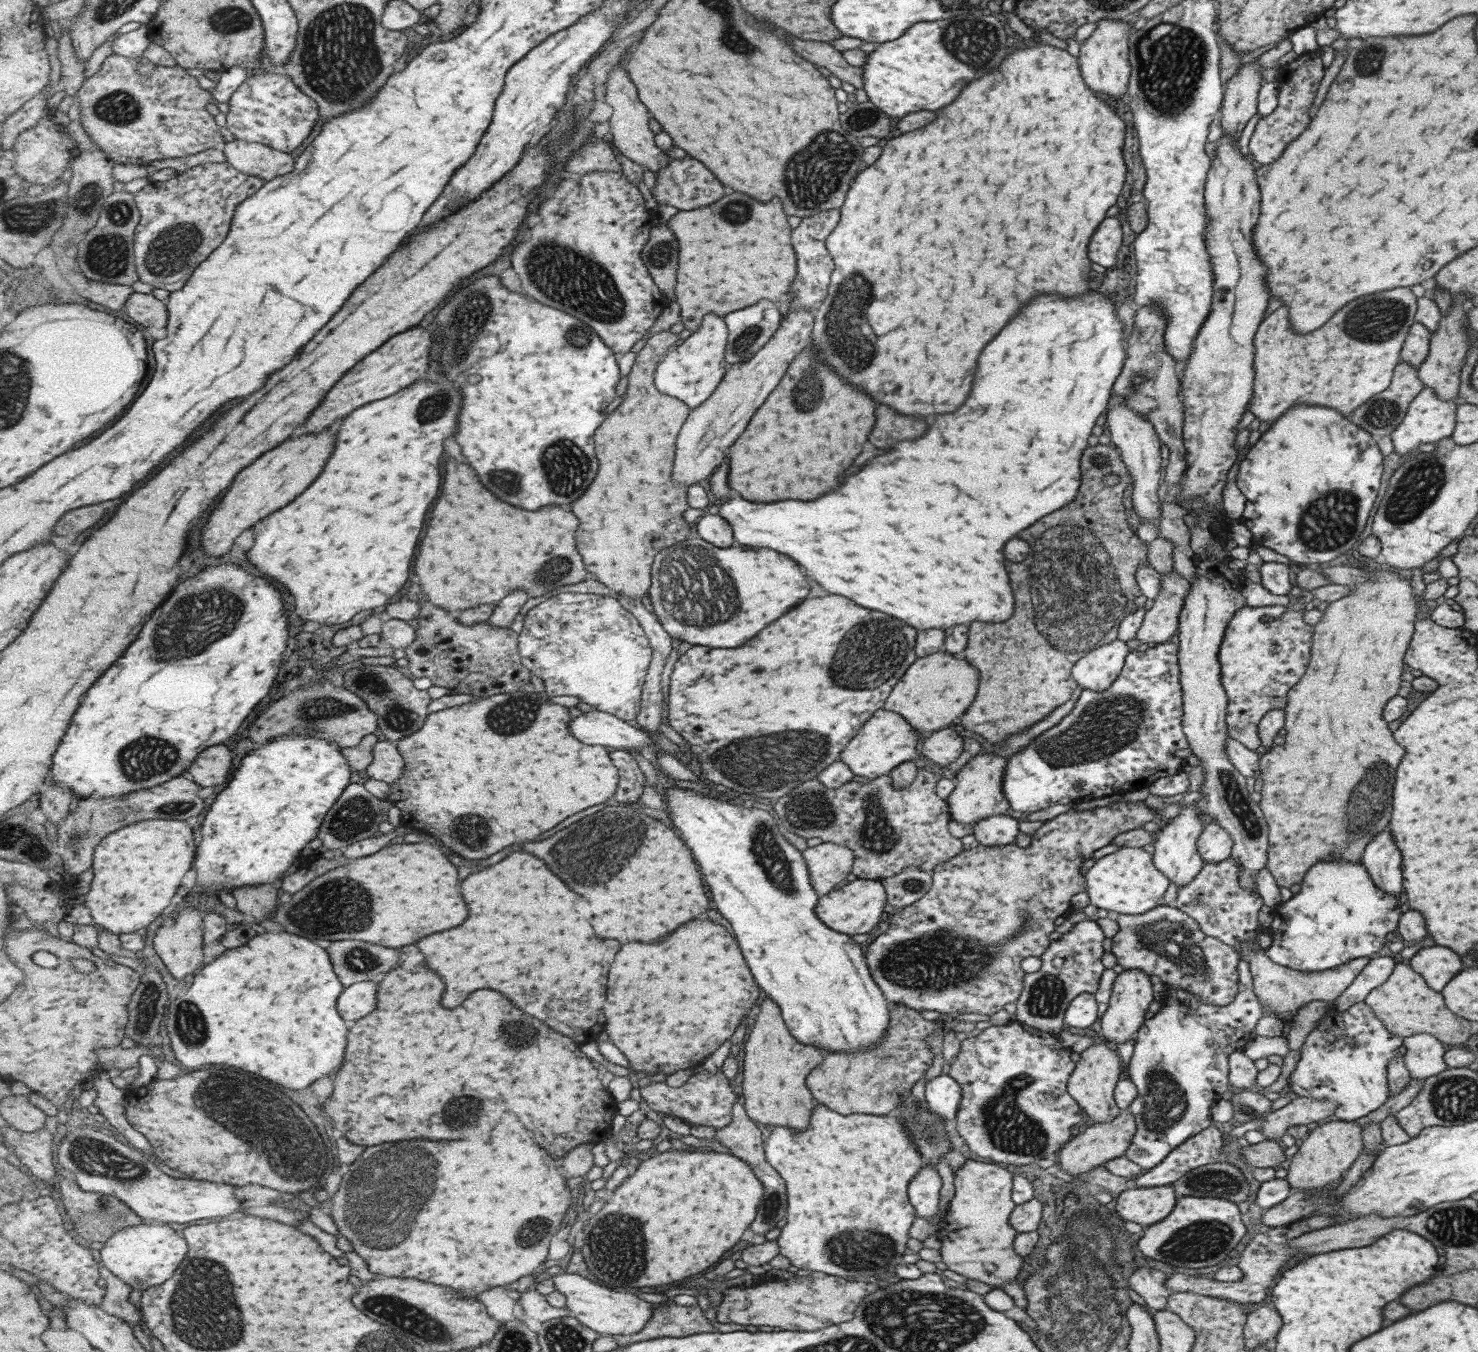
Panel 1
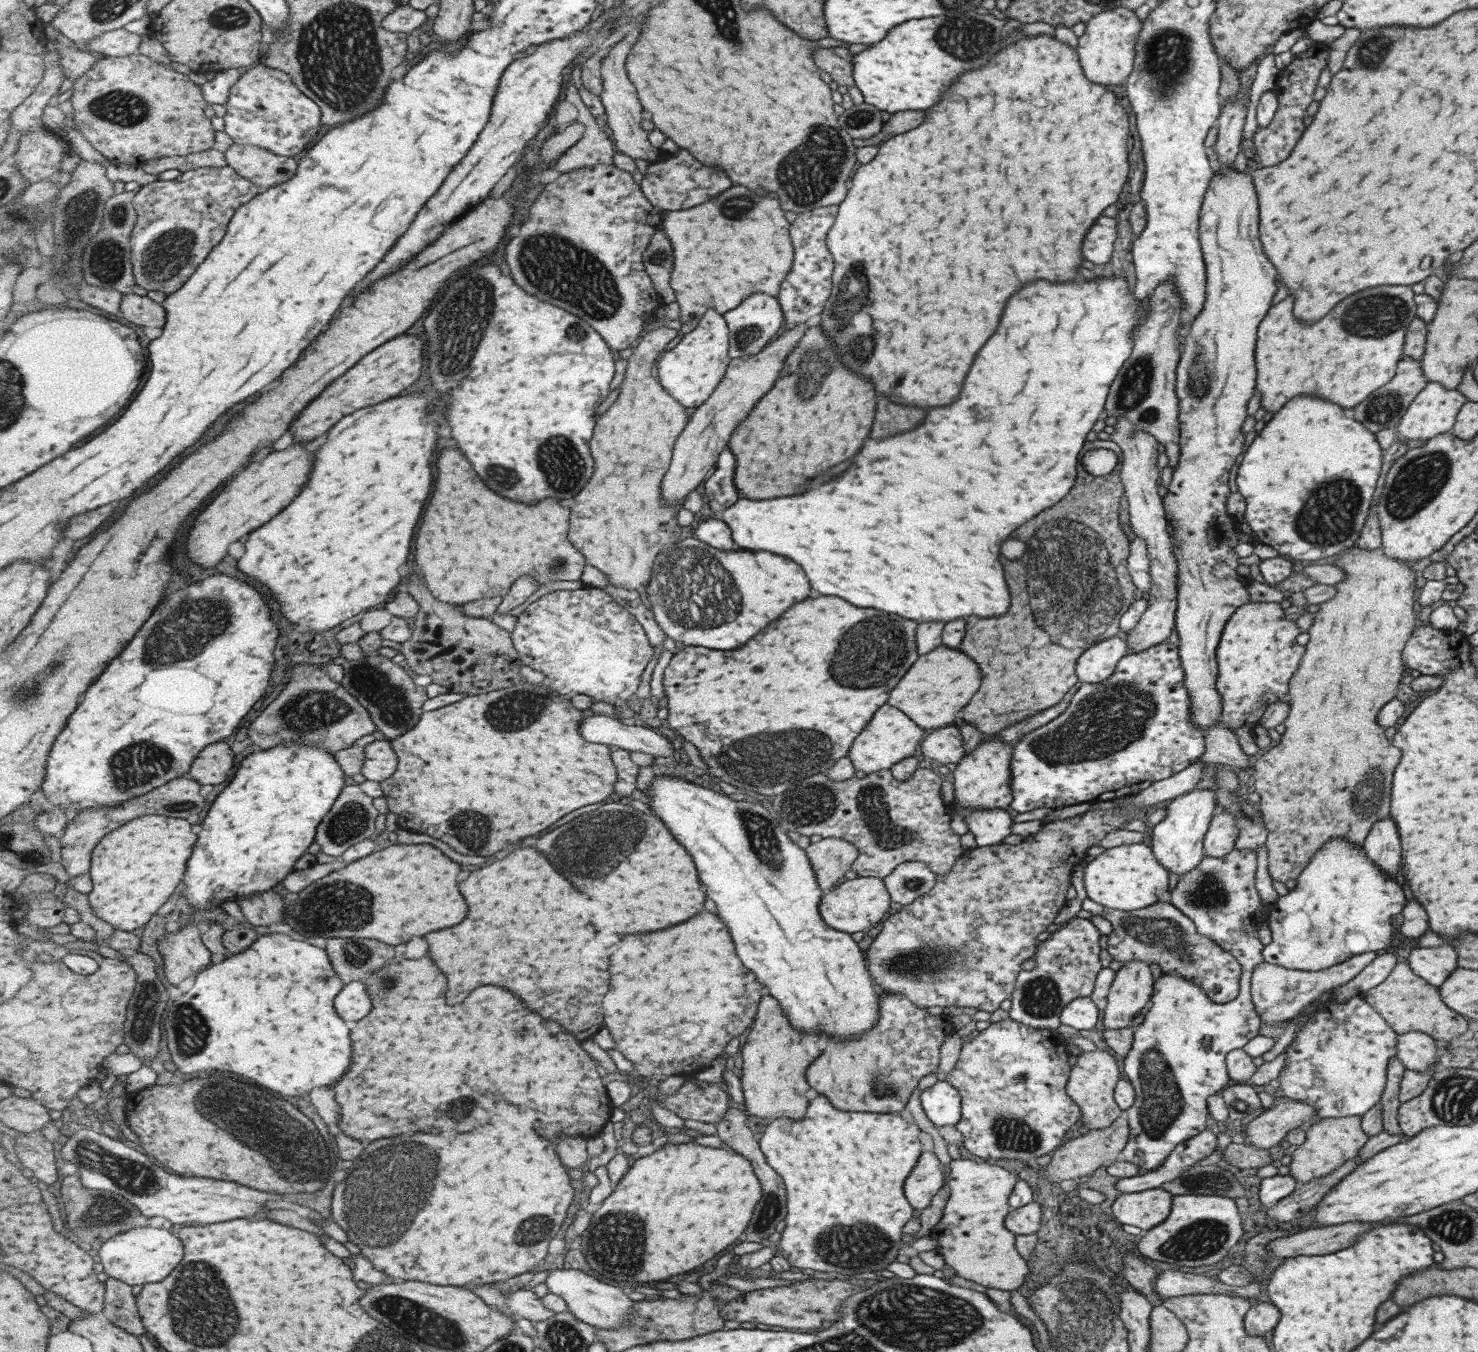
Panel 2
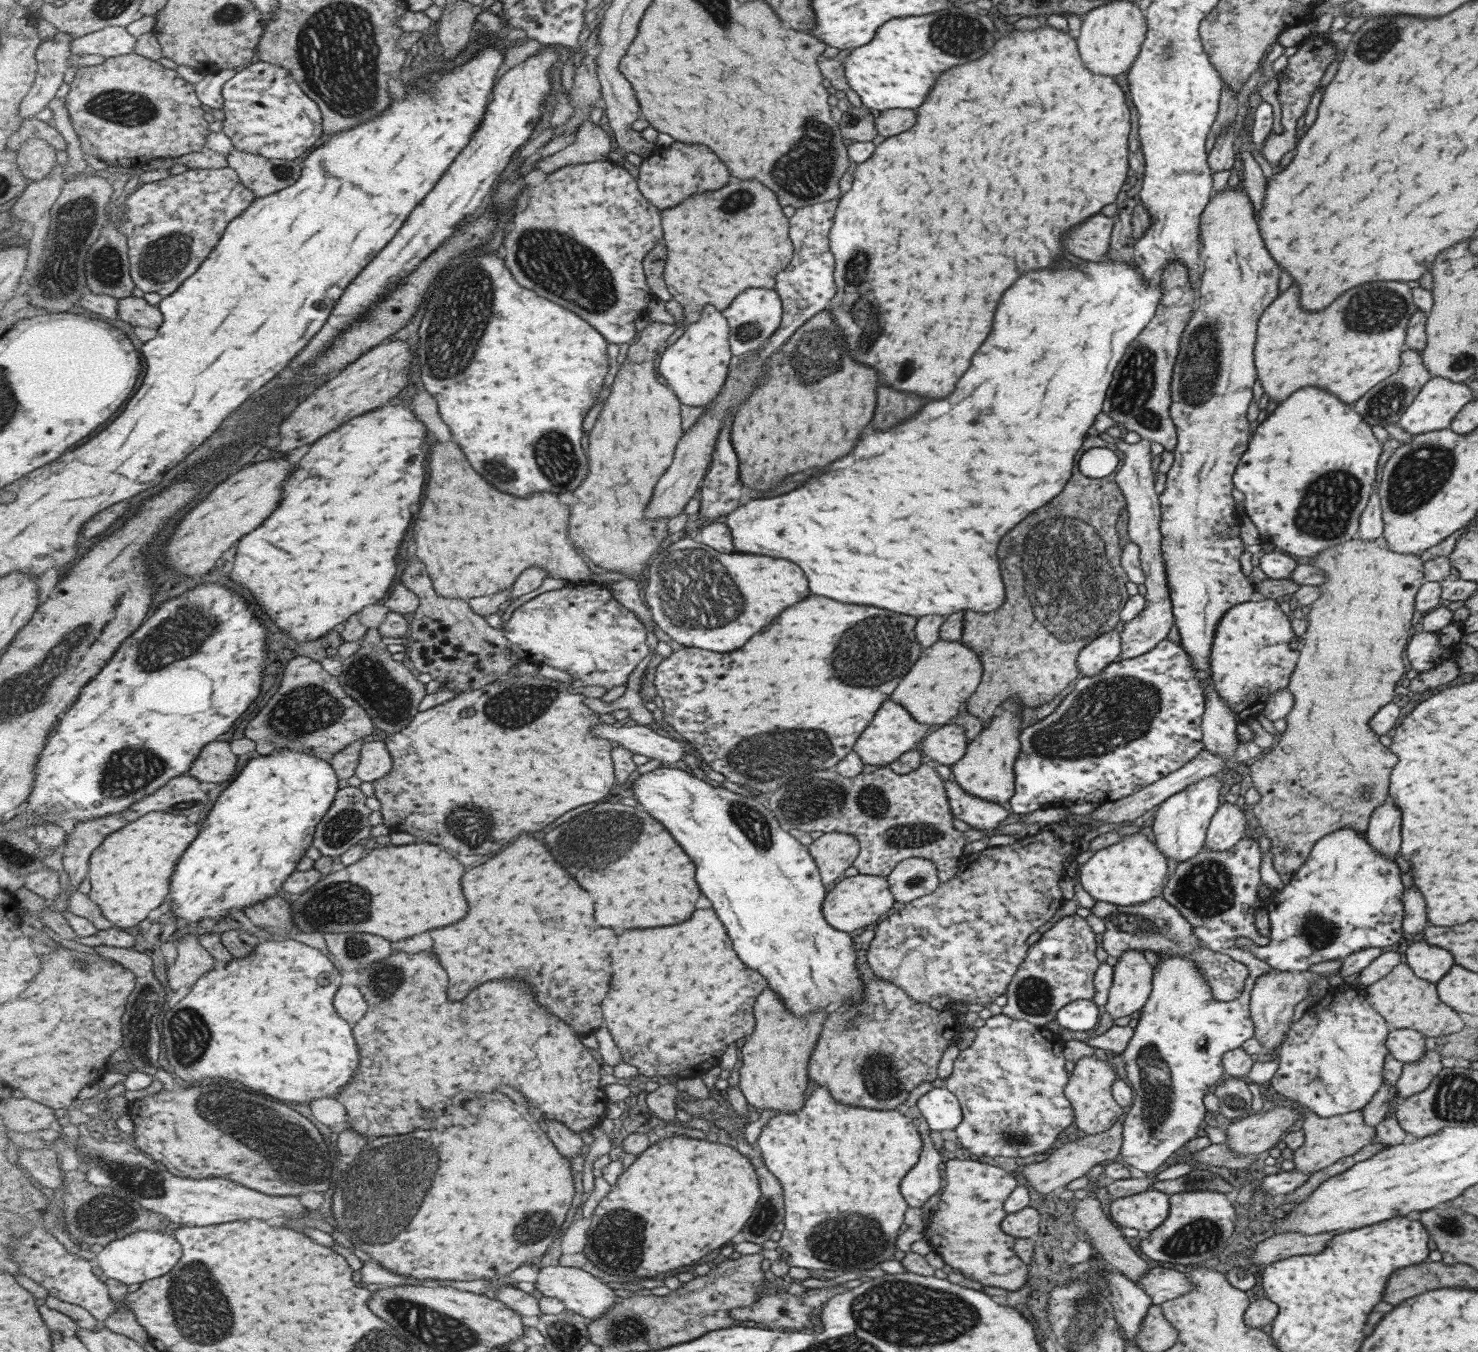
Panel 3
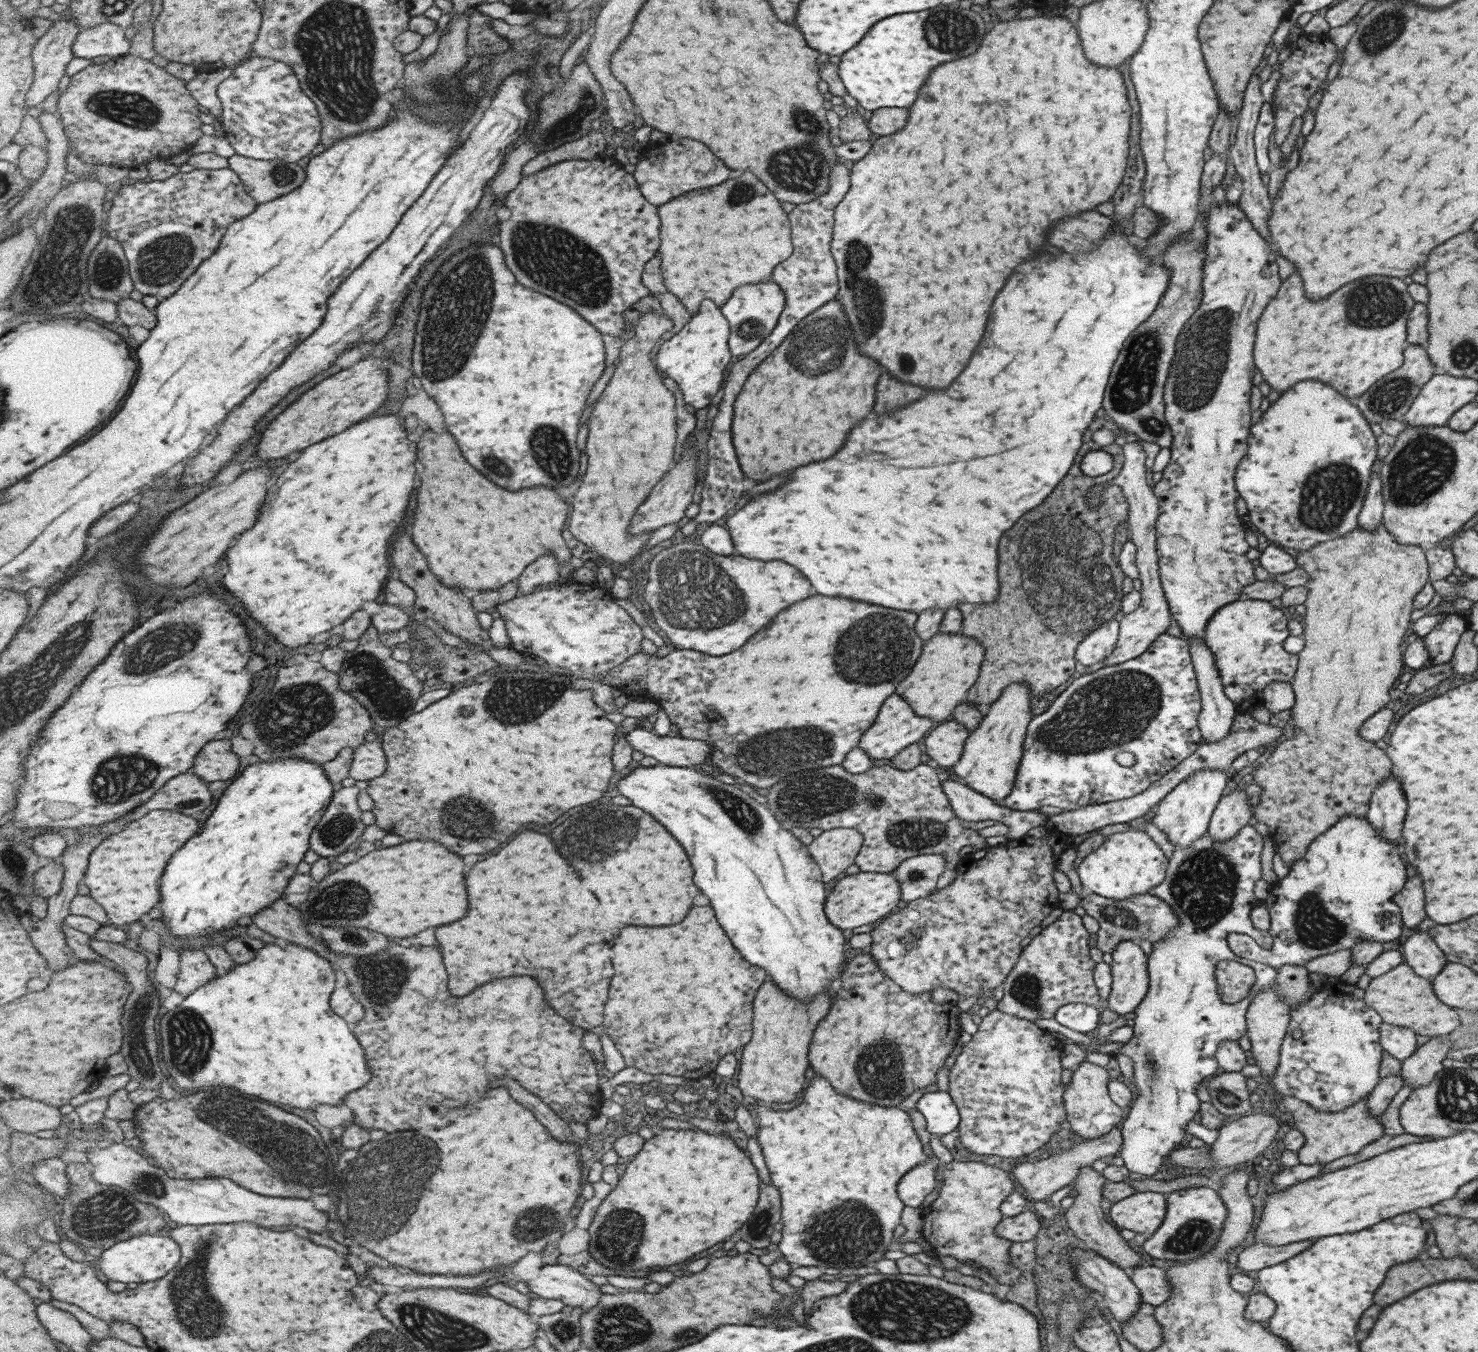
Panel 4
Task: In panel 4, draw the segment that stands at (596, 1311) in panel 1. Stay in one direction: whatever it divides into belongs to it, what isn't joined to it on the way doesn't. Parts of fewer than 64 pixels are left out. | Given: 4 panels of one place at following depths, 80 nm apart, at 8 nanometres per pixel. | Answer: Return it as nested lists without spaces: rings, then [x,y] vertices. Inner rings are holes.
[[[560,1261],[553,1265],[542,1264],[536,1278],[523,1282],[538,1297],[559,1299],[584,1312],[600,1303],[603,1294],[599,1285],[587,1279],[583,1272]]]

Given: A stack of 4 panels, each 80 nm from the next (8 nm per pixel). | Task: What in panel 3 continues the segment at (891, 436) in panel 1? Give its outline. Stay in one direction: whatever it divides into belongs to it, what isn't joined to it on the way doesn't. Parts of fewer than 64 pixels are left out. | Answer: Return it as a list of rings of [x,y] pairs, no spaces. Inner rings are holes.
[[[885,384],[877,386],[877,408],[871,424],[877,430],[887,430],[903,418],[915,414],[921,408],[923,400],[919,396],[903,396],[903,392],[895,392]]]

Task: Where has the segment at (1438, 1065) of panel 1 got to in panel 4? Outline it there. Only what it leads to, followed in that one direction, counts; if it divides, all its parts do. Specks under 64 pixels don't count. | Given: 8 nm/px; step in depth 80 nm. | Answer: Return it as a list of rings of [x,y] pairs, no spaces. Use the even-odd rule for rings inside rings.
[[[1382,1023],[1379,1024],[1378,1033],[1379,1046],[1397,1060],[1405,1060],[1416,1050],[1415,1033],[1409,1028]]]

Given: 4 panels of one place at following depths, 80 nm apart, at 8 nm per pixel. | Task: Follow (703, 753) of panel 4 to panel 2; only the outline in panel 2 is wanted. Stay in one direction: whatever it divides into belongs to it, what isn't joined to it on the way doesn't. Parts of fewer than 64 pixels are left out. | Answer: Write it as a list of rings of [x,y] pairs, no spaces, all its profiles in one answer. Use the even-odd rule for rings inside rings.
[[[594,714],[583,722],[583,736],[591,742],[608,744],[612,748],[631,752],[644,752],[653,757],[673,756],[675,746],[670,738],[644,726],[623,724],[619,719]]]

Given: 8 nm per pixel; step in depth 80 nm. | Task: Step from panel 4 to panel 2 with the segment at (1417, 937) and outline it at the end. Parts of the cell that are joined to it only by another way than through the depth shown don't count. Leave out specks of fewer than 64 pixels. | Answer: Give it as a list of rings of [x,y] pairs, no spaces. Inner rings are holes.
[[[1451,946],[1412,948],[1407,956],[1407,965],[1416,976],[1435,988],[1439,988],[1441,982],[1458,968]]]

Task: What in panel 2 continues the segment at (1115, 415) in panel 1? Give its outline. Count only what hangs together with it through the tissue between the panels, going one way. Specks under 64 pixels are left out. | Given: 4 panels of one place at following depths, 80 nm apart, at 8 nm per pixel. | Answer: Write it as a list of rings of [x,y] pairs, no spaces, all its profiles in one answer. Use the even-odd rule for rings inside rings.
[[[1118,416],[1109,422],[1115,428],[1110,439],[1120,448],[1121,470],[1119,479],[1123,485],[1123,495],[1127,499],[1129,526],[1133,536],[1140,538],[1146,546],[1148,557],[1148,573],[1150,576],[1149,594],[1145,610],[1141,613],[1139,620],[1126,632],[1124,643],[1127,645],[1128,653],[1137,654],[1146,648],[1163,643],[1174,627],[1174,612],[1176,609],[1176,560],[1172,553],[1172,542],[1165,532],[1166,520],[1162,498],[1157,494],[1157,486],[1160,480],[1160,471],[1156,468],[1157,444],[1158,442],[1146,432],[1136,430],[1134,426],[1122,416]]]

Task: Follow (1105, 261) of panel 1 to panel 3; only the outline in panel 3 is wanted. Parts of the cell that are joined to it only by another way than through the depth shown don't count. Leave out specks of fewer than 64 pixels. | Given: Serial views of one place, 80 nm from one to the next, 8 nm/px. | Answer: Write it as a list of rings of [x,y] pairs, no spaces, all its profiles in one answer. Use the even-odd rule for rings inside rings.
[[[1103,214],[1091,216],[1083,224],[1077,224],[1063,236],[1063,248],[1083,260],[1097,262],[1101,256],[1108,254],[1109,232],[1111,232],[1111,220]]]

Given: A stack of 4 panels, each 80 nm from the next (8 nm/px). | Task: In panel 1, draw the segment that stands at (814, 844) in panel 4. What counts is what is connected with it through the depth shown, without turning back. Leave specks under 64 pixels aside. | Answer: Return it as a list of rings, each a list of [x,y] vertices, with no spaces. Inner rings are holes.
[[[822,842],[805,847],[801,853],[809,869],[811,886],[818,896],[827,894],[846,882],[845,876],[851,870],[854,855],[850,848]]]

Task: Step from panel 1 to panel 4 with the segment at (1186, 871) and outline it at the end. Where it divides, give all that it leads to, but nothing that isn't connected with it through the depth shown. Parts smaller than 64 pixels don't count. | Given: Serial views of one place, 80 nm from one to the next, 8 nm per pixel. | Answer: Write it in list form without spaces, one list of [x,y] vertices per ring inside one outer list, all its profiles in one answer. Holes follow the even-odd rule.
[[[1203,769],[1193,771],[1179,781],[1153,808],[1152,823],[1165,832],[1172,845],[1186,847],[1192,840],[1199,838],[1208,827],[1211,813],[1221,798],[1221,790],[1227,785],[1224,771]]]

